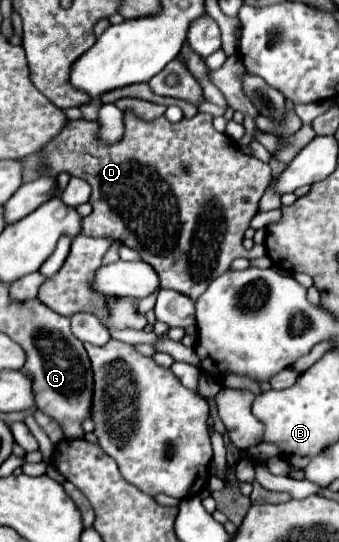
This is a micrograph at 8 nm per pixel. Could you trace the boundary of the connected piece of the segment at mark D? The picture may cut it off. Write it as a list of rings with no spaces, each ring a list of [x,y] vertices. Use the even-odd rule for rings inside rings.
[[[131,110],[123,112],[125,134],[115,144],[103,144],[99,140],[99,124],[87,120],[67,122],[63,132],[51,140],[41,152],[23,158],[25,174],[23,182],[35,180],[39,174],[57,176],[59,172],[69,172],[71,176],[83,178],[91,184],[91,206],[93,212],[83,220],[83,234],[93,238],[121,240],[125,246],[139,252],[139,256],[159,272],[161,288],[171,288],[191,296],[193,300],[223,272],[229,270],[235,258],[259,258],[265,256],[261,250],[245,250],[243,234],[249,228],[251,218],[259,210],[259,200],[271,180],[269,164],[249,158],[239,152],[237,144],[227,134],[213,128],[213,118],[209,114],[197,114],[195,118],[183,118],[179,122],[169,122],[159,116],[151,122],[137,118]],[[41,162],[47,162],[45,172],[37,172]]]

